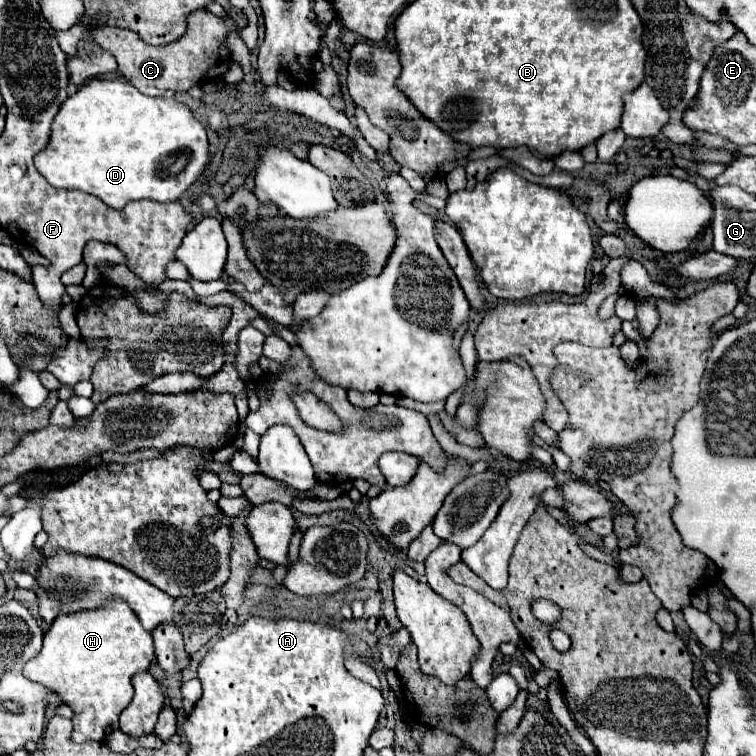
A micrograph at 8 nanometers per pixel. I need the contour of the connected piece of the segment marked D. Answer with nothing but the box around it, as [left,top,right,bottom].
[34,79,208,209]

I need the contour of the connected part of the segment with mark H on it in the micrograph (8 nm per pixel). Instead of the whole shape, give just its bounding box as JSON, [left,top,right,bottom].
[22,599,154,743]

